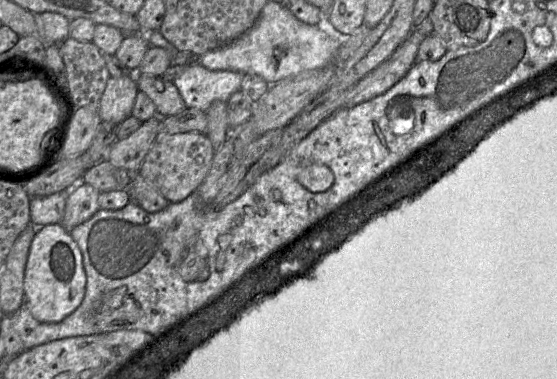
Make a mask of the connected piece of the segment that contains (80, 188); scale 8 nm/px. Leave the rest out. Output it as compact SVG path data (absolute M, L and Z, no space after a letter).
M78 182L67 191L65 212L61 225L70 232L88 221L99 208L100 192L89 184Z

